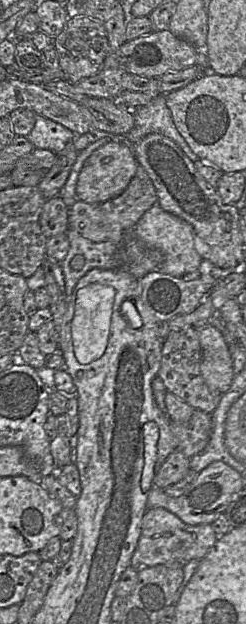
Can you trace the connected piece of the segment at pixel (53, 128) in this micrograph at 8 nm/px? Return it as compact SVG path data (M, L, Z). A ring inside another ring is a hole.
M35 115L35 124L27 139L34 149L46 149L59 153L67 143L73 142L76 134L61 124L42 115Z

